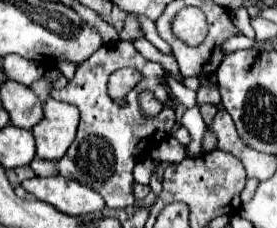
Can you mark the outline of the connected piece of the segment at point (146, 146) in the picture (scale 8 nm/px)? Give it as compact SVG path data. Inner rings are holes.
M115 41L105 43L107 47L101 47L95 51L81 67L77 67L75 77L67 83L61 91L51 91L51 97L57 101L67 101L81 111L81 123L77 129L77 137L67 149L67 153L57 161L45 161L35 157L31 161L31 167L35 175L49 177L49 175L61 175L65 179L75 179L81 185L89 185L93 191L101 193L109 209L127 209L135 203L131 185L133 185L133 167L147 151L151 151L159 143L169 137L171 129L175 127L175 111L169 107L169 93L163 87L161 79L165 75L165 69L159 63L147 61L139 51L135 51L133 43L127 41ZM121 67L133 67L143 73L143 81L129 91L127 107L115 105L107 95L107 79L113 71ZM143 91L151 91L157 101L163 103L163 109L155 117L145 117L139 109L139 95Z

